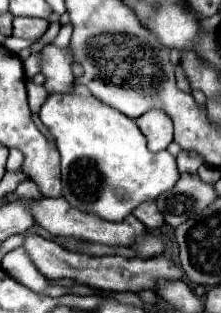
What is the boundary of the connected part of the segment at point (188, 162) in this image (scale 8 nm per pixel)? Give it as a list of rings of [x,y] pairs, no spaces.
[[[181,151],[177,155],[177,165],[179,165],[179,171],[181,173],[197,173],[197,169],[203,165],[205,161],[199,161],[197,159],[197,153],[193,151]]]

